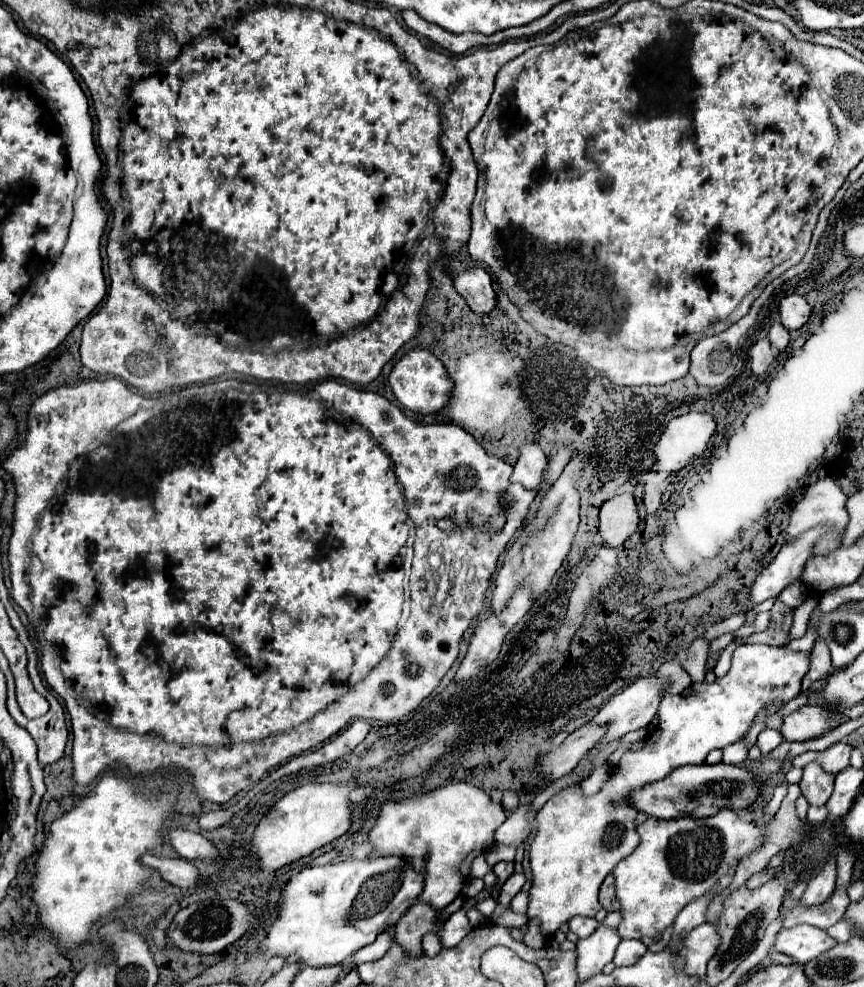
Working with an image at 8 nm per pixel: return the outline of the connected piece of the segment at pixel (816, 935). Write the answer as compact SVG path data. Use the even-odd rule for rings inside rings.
M796 925L792 929L782 929L776 935L774 949L786 955L792 955L792 959L800 965L816 959L824 951L832 949L836 941L818 927L812 925Z

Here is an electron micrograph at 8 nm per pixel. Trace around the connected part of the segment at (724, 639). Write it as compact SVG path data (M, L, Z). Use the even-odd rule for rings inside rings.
M728 633L712 641L710 643L710 649L708 659L706 662L706 667L708 667L709 661L713 660L716 656L720 655L719 653L721 653L724 650L724 648L727 645L729 645L733 640L734 640L734 634Z

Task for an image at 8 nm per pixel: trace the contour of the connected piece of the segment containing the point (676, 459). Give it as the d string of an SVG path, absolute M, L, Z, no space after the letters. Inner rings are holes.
M686 413L672 419L656 445L658 471L680 471L708 447L716 421L710 413Z

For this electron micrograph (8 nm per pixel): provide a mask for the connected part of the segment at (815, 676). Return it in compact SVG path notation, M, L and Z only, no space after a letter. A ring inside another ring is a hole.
M816 639L816 645L812 649L812 659L810 659L810 671L802 681L802 691L808 691L812 687L812 683L824 679L830 671L832 671L832 661L830 661L830 651L828 645L822 639Z

